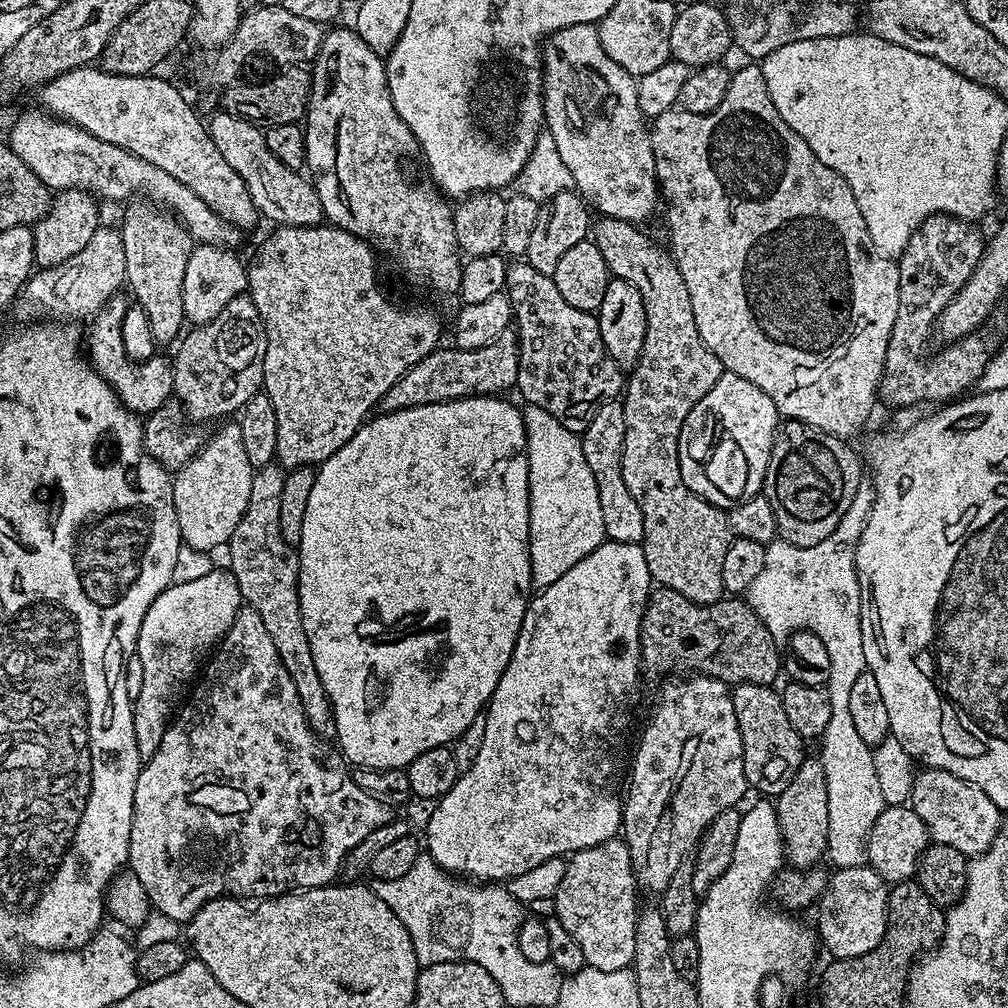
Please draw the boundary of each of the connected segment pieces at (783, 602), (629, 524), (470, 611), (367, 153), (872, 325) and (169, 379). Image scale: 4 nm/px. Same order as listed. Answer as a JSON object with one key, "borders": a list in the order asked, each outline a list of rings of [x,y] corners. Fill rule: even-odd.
{"borders":[[[[861,482],[858,490],[854,494],[854,502],[850,502],[850,510],[842,514],[842,522],[830,534],[830,538],[822,538],[818,546],[806,546],[799,548],[794,546],[789,540],[779,538],[772,541],[766,547],[766,563],[762,566],[758,578],[750,582],[746,593],[746,603],[752,607],[754,614],[762,618],[766,630],[778,642],[784,642],[791,637],[793,632],[801,630],[818,634],[822,642],[829,650],[832,673],[827,678],[825,687],[832,692],[830,698],[830,721],[826,730],[820,737],[822,743],[822,754],[818,759],[823,766],[823,773],[826,774],[827,802],[829,803],[829,823],[830,829],[827,831],[829,861],[837,868],[857,868],[861,867],[867,857],[867,838],[874,822],[879,814],[887,807],[882,796],[880,778],[874,764],[873,747],[868,745],[859,737],[858,730],[855,729],[851,720],[850,694],[848,689],[854,686],[854,681],[858,679],[858,674],[865,672],[864,663],[866,654],[862,650],[862,622],[860,621],[860,583],[856,573],[856,551],[858,542],[862,538],[862,530],[866,530],[866,522],[870,518],[870,510],[874,506],[876,497],[875,487],[871,483]]],[[[619,399],[598,406],[598,414],[590,418],[590,426],[580,436],[582,454],[586,454],[586,463],[590,465],[590,474],[598,486],[598,503],[602,506],[602,526],[607,539],[614,542],[630,542],[643,545],[644,523],[642,510],[638,502],[630,495],[626,482],[622,482],[622,454],[626,438],[626,414]]],[[[467,396],[461,400],[450,402],[438,402],[430,406],[414,406],[397,412],[385,412],[376,414],[361,426],[330,458],[326,458],[316,468],[314,486],[310,490],[310,498],[306,498],[306,518],[302,518],[302,534],[298,545],[300,557],[300,577],[298,578],[298,598],[302,610],[302,626],[306,630],[306,638],[310,642],[310,654],[314,654],[314,666],[318,666],[318,678],[322,678],[322,686],[328,695],[328,703],[332,706],[334,722],[336,723],[335,743],[338,742],[339,751],[345,761],[356,768],[377,768],[378,770],[390,770],[391,768],[407,769],[418,754],[426,754],[426,750],[435,748],[447,748],[455,745],[460,736],[488,707],[488,699],[494,694],[498,686],[498,678],[502,678],[502,670],[510,662],[510,654],[514,654],[514,642],[518,642],[518,630],[522,630],[522,618],[528,609],[528,601],[533,595],[532,571],[530,570],[530,498],[528,497],[528,455],[526,454],[526,426],[524,425],[524,413],[518,407],[515,408],[510,401],[500,396]]],[[[351,27],[335,28],[325,31],[316,59],[311,61],[312,93],[302,124],[306,138],[306,172],[322,202],[324,220],[368,241],[373,249],[393,256],[430,291],[440,296],[455,297],[460,291],[462,253],[454,234],[453,205],[431,183],[411,184],[404,177],[400,159],[415,153],[418,145],[398,110],[394,110],[385,61],[377,52],[370,50],[370,46],[366,46]]],[[[756,62],[746,64],[748,65],[745,68],[735,69],[732,72],[730,90],[726,90],[726,98],[722,98],[722,102],[714,110],[710,110],[710,114],[690,114],[689,112],[673,110],[663,112],[662,115],[651,121],[650,135],[654,158],[656,159],[656,182],[662,193],[663,203],[664,200],[668,203],[668,241],[666,244],[672,257],[676,259],[678,270],[682,270],[682,278],[686,281],[686,290],[690,290],[690,306],[694,306],[694,326],[698,326],[698,334],[704,345],[710,350],[710,354],[714,354],[714,358],[718,358],[718,362],[722,362],[724,371],[738,374],[742,378],[746,378],[746,382],[754,382],[754,386],[758,386],[758,390],[762,390],[762,394],[774,402],[774,406],[777,407],[781,417],[796,420],[800,424],[809,424],[811,428],[816,428],[819,432],[825,432],[831,436],[852,438],[848,436],[854,435],[867,422],[872,407],[878,404],[880,379],[884,373],[884,363],[886,362],[886,350],[890,342],[890,334],[894,330],[894,318],[898,318],[900,265],[893,257],[883,256],[874,246],[874,242],[870,238],[870,230],[866,230],[866,218],[862,218],[862,210],[858,210],[858,202],[854,202],[854,194],[850,191],[850,186],[846,186],[846,178],[834,174],[834,170],[830,170],[830,166],[826,166],[826,162],[818,162],[814,150],[810,150],[810,146],[806,146],[806,142],[802,142],[802,138],[798,134],[794,134],[794,130],[790,130],[790,126],[786,126],[786,122],[782,122],[782,114],[778,114],[774,102],[770,102],[770,90],[766,90],[766,78],[762,74],[760,64]]],[[[117,294],[101,306],[96,315],[91,317],[89,328],[86,328],[86,355],[98,375],[115,390],[121,402],[141,418],[147,418],[157,412],[163,404],[169,403],[173,395],[174,374],[169,357],[157,354],[148,360],[129,360],[122,346],[122,318],[126,318],[129,301]]]]}

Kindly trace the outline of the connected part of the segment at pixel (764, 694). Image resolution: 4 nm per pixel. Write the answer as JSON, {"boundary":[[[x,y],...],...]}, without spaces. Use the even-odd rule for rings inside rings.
{"boundary":[[[737,684],[731,689],[734,718],[738,718],[738,734],[742,734],[742,762],[749,789],[760,791],[764,798],[775,798],[790,786],[790,778],[798,774],[798,766],[806,758],[806,741],[790,726],[780,692],[767,684]]]}

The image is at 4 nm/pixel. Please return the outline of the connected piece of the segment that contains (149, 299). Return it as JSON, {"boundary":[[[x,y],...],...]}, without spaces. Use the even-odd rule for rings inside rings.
{"boundary":[[[133,199],[125,207],[129,208],[124,212],[124,225],[118,228],[122,250],[126,254],[126,284],[129,289],[132,287],[136,295],[135,303],[146,310],[150,334],[154,334],[157,345],[171,345],[181,335],[186,324],[182,281],[186,279],[186,262],[190,262],[194,241],[192,233],[175,215],[167,216],[163,207],[155,203],[143,204],[141,200]]]}

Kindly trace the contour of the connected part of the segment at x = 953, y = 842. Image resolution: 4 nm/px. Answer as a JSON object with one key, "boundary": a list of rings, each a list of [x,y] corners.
{"boundary":[[[924,768],[915,773],[910,807],[922,818],[935,843],[954,846],[954,850],[969,858],[980,856],[991,846],[1002,823],[1000,808],[978,786],[937,768]]]}

